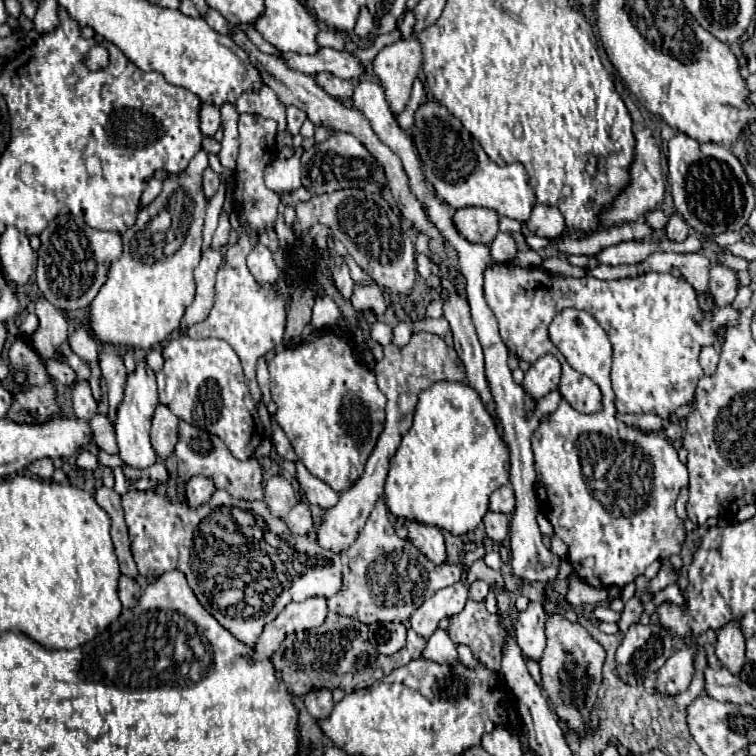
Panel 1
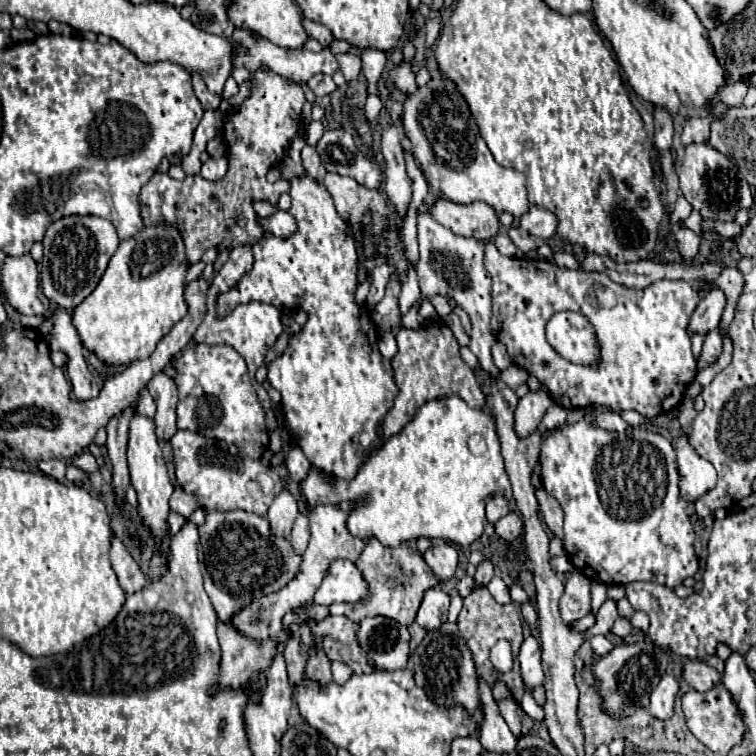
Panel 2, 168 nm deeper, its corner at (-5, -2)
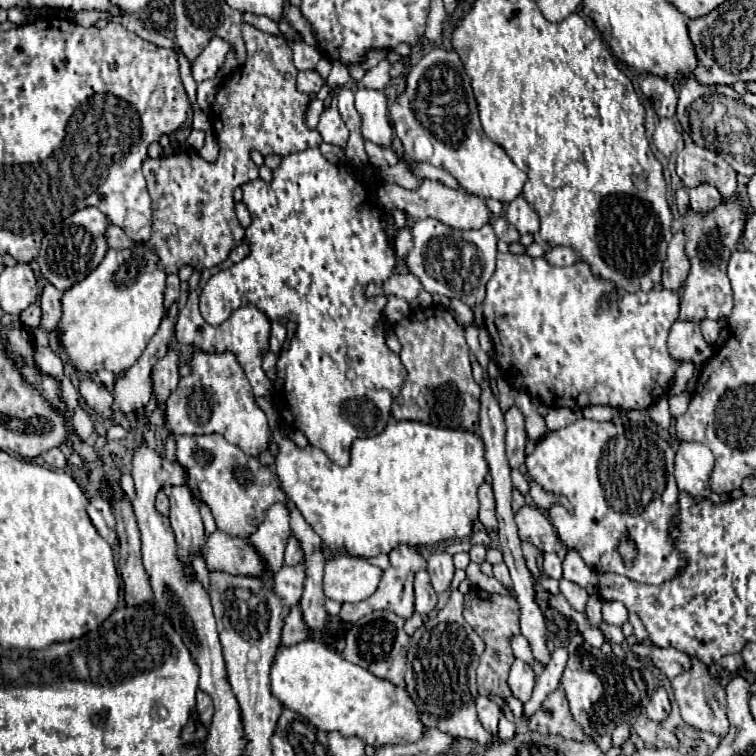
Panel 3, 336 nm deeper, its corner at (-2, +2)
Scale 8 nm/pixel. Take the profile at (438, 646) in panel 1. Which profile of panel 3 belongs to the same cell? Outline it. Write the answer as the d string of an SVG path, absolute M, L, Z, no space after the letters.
M452 591L446 607L438 611L436 617L426 619L420 629L410 637L408 649L408 669L406 669L406 689L414 699L420 719L426 727L436 727L452 737L464 737L478 741L480 745L492 741L510 741L516 733L512 723L506 723L504 735L494 739L484 731L476 715L476 667L484 651L484 641L474 633L474 629L462 617L462 593Z

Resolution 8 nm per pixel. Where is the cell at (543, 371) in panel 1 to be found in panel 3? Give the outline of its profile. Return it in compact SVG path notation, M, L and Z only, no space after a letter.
M510 407L504 415L506 419L506 455L510 467L520 467L524 463L526 445L526 417L518 407Z

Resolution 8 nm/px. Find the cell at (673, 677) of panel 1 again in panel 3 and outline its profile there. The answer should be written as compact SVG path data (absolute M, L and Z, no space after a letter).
M658 687L652 697L650 697L650 703L646 705L646 715L652 719L652 721L664 721L668 715L670 715L670 701L668 701L668 693L664 687Z

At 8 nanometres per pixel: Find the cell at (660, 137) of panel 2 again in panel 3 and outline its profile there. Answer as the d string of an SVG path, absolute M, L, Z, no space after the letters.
M644 75L640 81L640 89L646 97L652 99L654 111L658 117L674 117L676 115L676 91L670 81L654 77L654 75Z

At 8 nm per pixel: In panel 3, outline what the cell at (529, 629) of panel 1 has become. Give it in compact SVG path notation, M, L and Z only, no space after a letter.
M516 659L512 669L510 669L508 685L510 685L514 697L518 697L520 701L528 701L530 695L532 695L534 685L536 685L536 675L534 675L532 665L528 665L522 659Z

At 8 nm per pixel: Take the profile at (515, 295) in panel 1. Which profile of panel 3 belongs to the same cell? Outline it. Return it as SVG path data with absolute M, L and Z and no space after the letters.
M498 253L496 261L496 271L492 279L488 281L486 289L486 299L484 299L484 325L492 337L494 343L494 353L496 353L496 363L502 371L502 375L516 387L524 387L530 395L540 397L544 405L556 405L556 407L574 407L578 403L588 403L588 405L610 405L614 409L648 409L650 405L656 403L664 393L670 391L672 379L676 369L680 367L678 359L672 359L668 351L668 331L672 323L680 315L680 295L678 291L668 291L668 289L652 289L652 291L638 291L638 293L628 293L614 283L608 283L606 279L600 279L598 275L592 275L592 269L588 263L576 263L570 267L556 267L550 265L546 259L534 259L530 255L512 255L512 253Z

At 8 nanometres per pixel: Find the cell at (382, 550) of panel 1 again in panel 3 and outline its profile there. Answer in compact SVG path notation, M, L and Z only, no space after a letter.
M398 545L396 549L390 551L390 567L382 573L382 581L376 589L376 593L360 603L344 603L342 609L340 609L340 619L346 621L346 623L354 623L358 621L360 617L364 615L370 615L372 611L378 611L378 609L388 609L392 613L396 613L398 617L404 617L408 619L412 613L414 613L414 591L412 591L412 581L414 581L414 575L416 571L420 569L426 569L426 559L410 545Z

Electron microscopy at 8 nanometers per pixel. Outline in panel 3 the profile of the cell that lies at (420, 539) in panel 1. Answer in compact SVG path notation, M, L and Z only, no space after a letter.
M432 553L428 557L428 573L432 577L432 585L436 593L442 593L450 587L454 577L454 563L450 553Z

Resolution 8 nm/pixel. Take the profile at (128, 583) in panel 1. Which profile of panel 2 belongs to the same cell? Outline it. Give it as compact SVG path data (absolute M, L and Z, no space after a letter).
M113 535L113 539L111 539L109 559L111 559L111 565L119 577L119 583L125 593L131 595L131 593L143 589L145 575L141 573L139 565L135 563L135 559L131 557L131 553L127 551L127 547L123 545L123 541L117 535Z

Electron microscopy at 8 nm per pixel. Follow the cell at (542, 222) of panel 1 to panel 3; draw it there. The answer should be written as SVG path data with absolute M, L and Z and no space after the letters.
M518 197L506 205L506 219L520 233L536 235L540 231L540 219L538 219L536 211L532 211L532 207L528 207L528 201L524 197Z

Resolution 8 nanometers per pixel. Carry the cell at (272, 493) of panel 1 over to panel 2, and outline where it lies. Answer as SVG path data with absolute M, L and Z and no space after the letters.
M281 491L269 507L267 521L271 525L271 533L277 537L289 539L291 527L299 515L299 505L289 491Z

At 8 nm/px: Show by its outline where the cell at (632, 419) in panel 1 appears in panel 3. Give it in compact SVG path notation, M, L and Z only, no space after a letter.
M550 409L548 415L546 415L546 427L550 431L554 429L560 429L560 427L566 427L574 421L578 421L582 417L580 411L572 411L572 409Z

